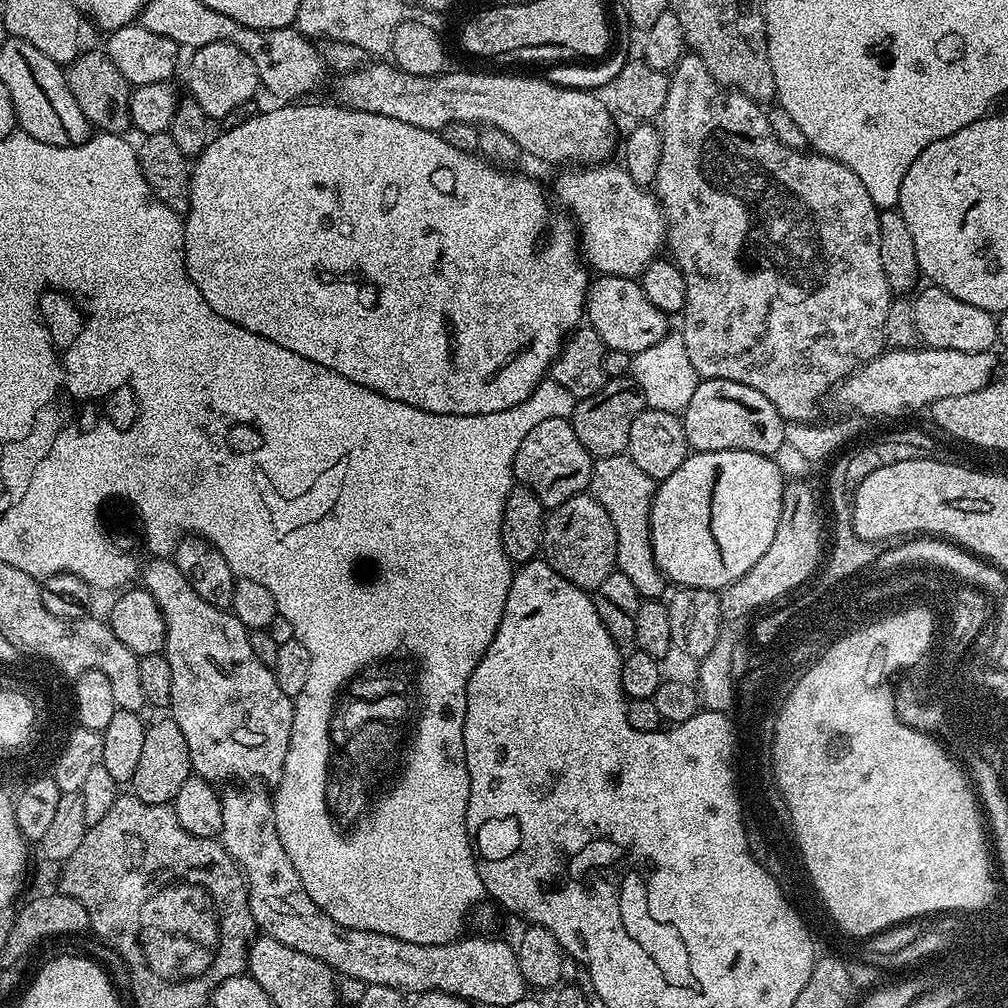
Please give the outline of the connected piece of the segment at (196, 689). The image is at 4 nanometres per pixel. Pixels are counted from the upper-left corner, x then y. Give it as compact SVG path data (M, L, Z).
M152 558L149 564L142 568L142 586L158 602L162 610L162 618L166 622L166 642L163 653L170 662L170 674L172 675L172 702L170 705L171 719L175 720L178 730L186 734L186 746L190 750L190 762L193 773L213 782L220 780L230 780L226 782L259 782L264 786L275 786L280 782L280 773L284 770L286 762L286 750L290 746L290 734L294 726L294 700L285 694L282 686L278 686L278 678L275 671L269 665L258 662L258 657L250 647L249 629L238 622L238 618L231 612L218 606L210 606L206 598L198 598L194 586L186 582L182 570L178 570L175 559L172 558Z

